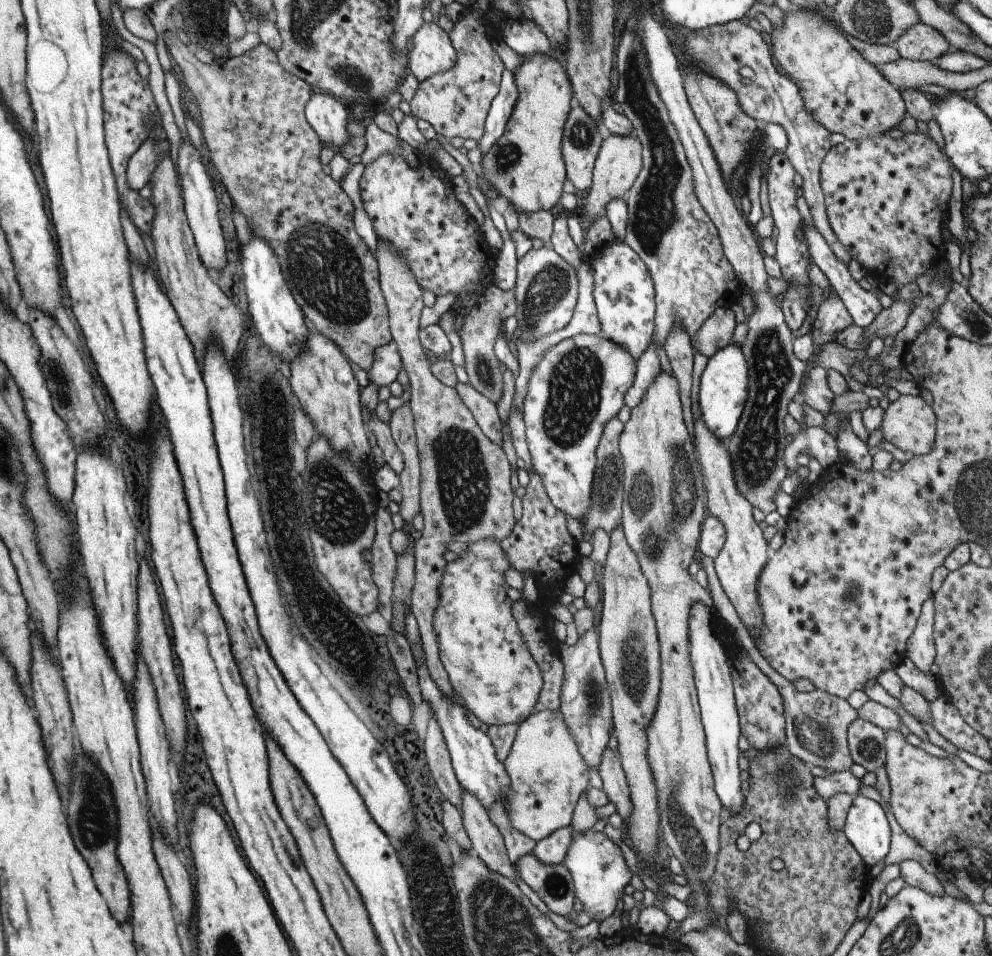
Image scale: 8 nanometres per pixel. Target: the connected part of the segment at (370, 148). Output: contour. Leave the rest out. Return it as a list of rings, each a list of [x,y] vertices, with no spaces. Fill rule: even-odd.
[[[371,121],[370,124],[367,123],[366,133],[363,137],[366,140],[366,148],[361,154],[361,163],[364,166],[368,166],[376,158],[380,158],[384,152],[400,154],[402,140],[380,130],[374,121]]]

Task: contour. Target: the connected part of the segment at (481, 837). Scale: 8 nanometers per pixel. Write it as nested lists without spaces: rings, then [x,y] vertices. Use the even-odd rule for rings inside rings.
[[[468,790],[462,792],[460,811],[473,853],[484,862],[486,868],[501,874],[504,878],[510,878],[514,884],[517,884],[514,866],[508,858],[504,839],[498,827],[490,820],[484,806],[478,802],[478,798]]]

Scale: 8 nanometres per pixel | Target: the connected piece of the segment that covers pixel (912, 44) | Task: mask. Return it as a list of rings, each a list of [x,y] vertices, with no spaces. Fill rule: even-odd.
[[[922,22],[910,26],[894,45],[901,57],[915,61],[932,62],[957,50],[943,34]]]

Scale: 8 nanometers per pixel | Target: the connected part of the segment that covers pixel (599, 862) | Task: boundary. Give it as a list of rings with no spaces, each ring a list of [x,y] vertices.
[[[588,829],[584,834],[573,831],[572,844],[568,848],[563,864],[566,864],[574,880],[575,898],[580,900],[577,908],[585,910],[591,920],[603,921],[612,916],[631,878],[631,870],[626,865],[618,843],[612,842],[608,836],[602,834],[602,831],[594,832]]]

